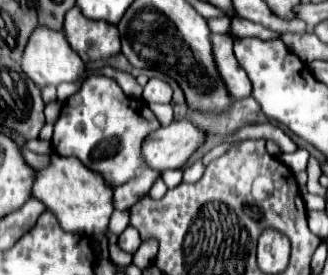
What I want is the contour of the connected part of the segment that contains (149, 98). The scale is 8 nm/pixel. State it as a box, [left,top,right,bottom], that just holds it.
[141,78,171,104]

